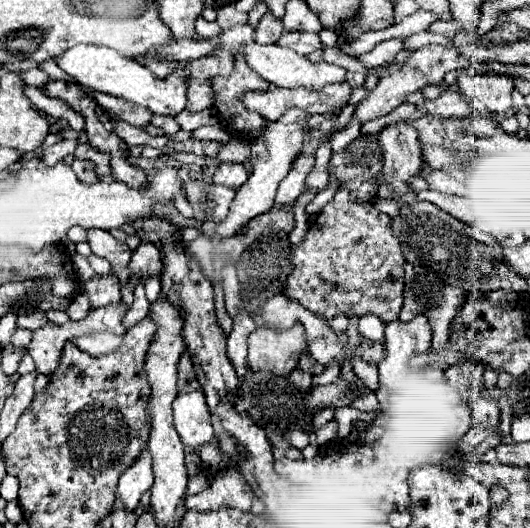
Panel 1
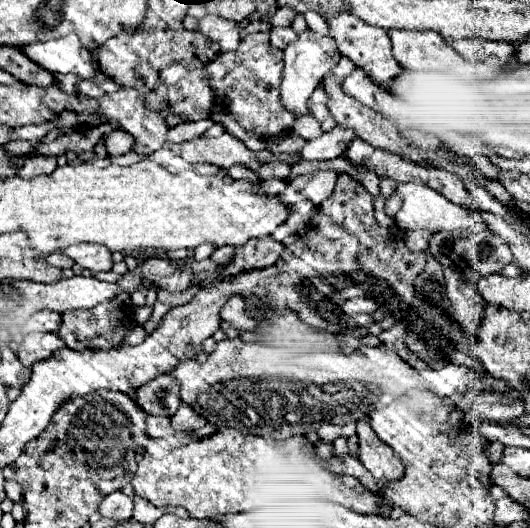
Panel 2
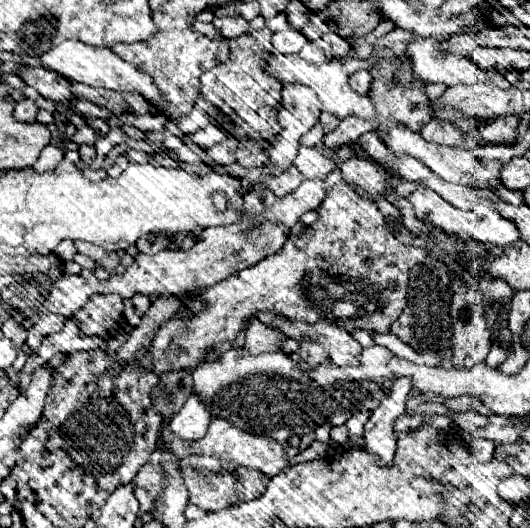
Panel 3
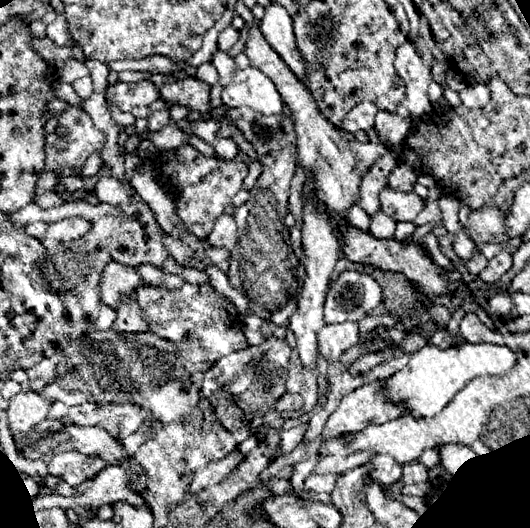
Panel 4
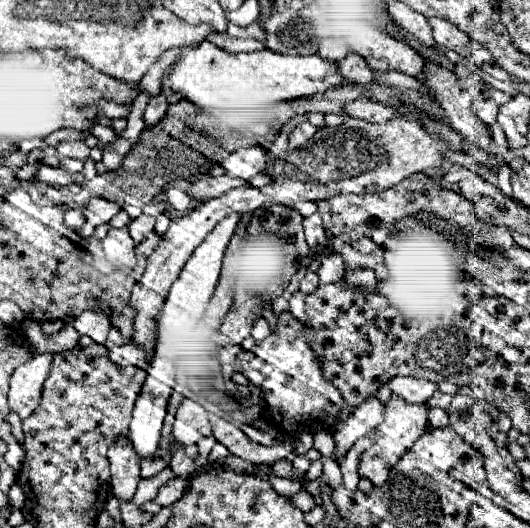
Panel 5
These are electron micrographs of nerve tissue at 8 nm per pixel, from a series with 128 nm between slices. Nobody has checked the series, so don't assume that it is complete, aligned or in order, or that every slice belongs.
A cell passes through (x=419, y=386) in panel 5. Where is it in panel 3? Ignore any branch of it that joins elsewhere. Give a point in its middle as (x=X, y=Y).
(x=465, y=403)

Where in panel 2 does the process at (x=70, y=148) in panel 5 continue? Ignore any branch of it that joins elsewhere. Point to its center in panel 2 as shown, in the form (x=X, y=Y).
(x=34, y=166)

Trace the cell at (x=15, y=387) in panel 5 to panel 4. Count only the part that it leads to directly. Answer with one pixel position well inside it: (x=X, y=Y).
(x=413, y=70)

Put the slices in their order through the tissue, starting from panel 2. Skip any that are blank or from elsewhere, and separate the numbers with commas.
2, 3, 1, 4, 5

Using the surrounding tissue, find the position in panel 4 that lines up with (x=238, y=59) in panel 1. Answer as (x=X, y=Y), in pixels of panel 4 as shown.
(x=387, y=431)

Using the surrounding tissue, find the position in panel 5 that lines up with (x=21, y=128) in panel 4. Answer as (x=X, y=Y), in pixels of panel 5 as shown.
(x=414, y=501)

